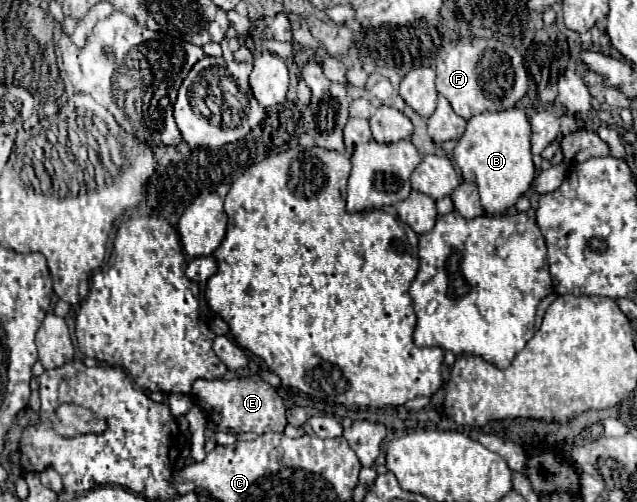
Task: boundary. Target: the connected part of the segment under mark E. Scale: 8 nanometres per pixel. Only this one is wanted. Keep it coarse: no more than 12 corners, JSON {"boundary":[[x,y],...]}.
{"boundary":[[258,375],[198,379],[192,399],[234,435],[284,431],[286,407]]}

